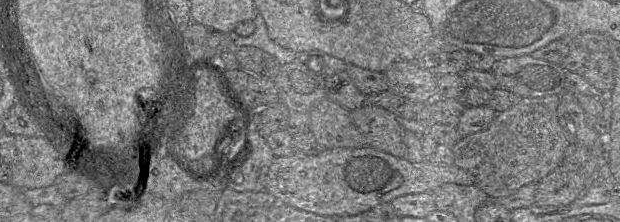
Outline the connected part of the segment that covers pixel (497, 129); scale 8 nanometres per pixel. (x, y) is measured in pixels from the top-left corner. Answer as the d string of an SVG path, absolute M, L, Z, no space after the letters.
M560 96L522 97L512 108L497 113L488 128L463 137L452 147L454 164L470 173L474 177L474 185L482 189L490 200L512 195L527 184L539 183L561 165L565 150L570 144L557 115Z

